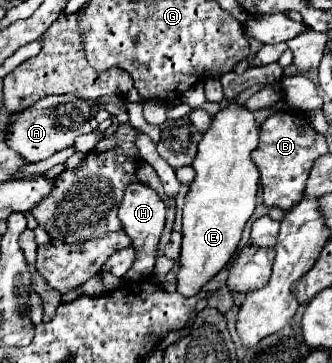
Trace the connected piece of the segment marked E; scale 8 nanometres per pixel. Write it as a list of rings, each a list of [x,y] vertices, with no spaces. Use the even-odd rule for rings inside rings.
[[[229,105],[219,111],[209,131],[203,135],[193,169],[195,179],[189,185],[183,205],[183,245],[179,257],[177,291],[193,297],[201,287],[211,281],[235,255],[243,227],[253,215],[259,171],[251,159],[259,143],[259,125],[251,111],[243,105]]]

